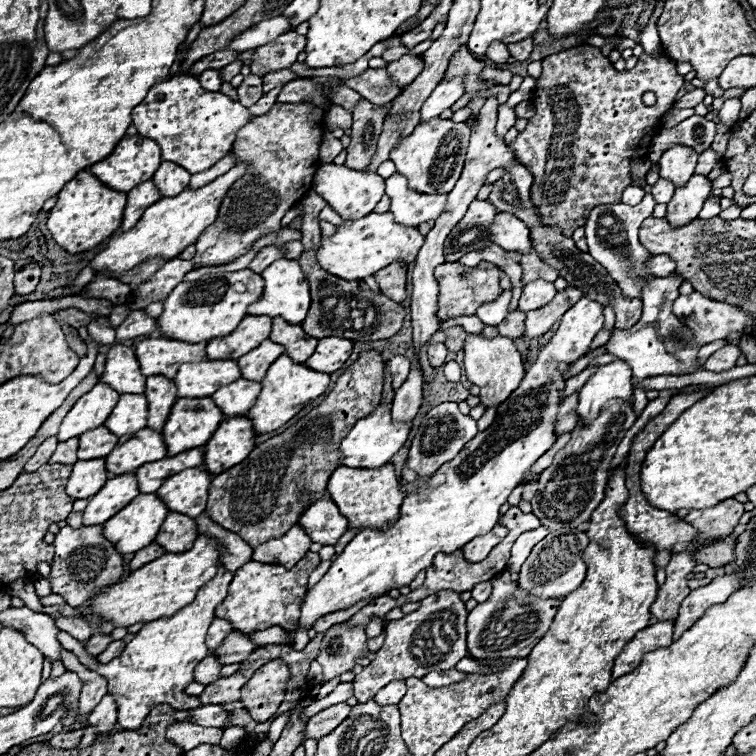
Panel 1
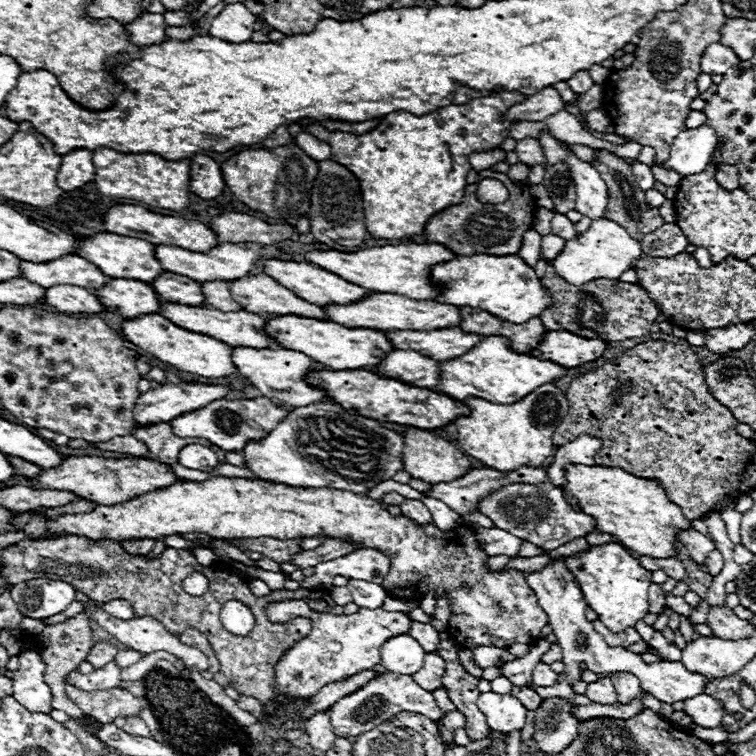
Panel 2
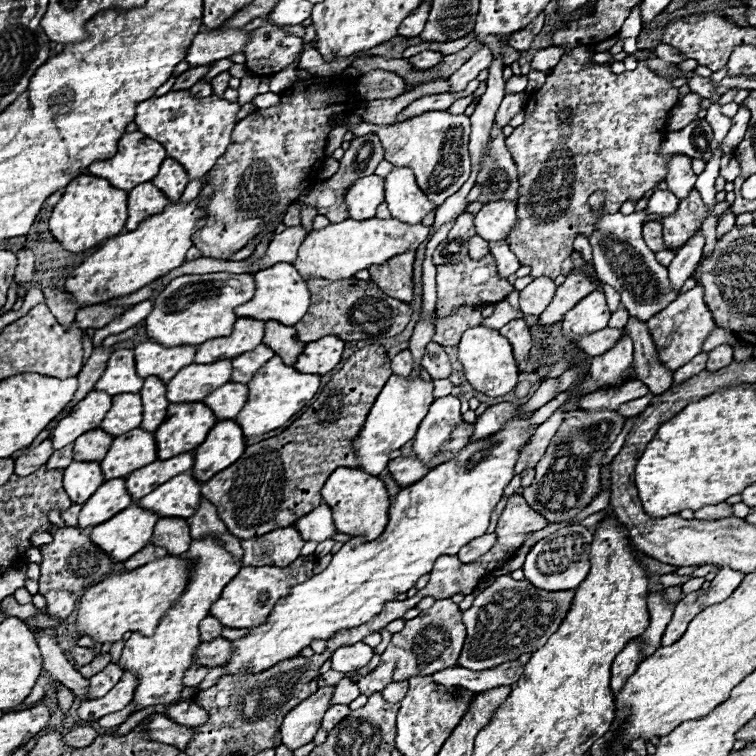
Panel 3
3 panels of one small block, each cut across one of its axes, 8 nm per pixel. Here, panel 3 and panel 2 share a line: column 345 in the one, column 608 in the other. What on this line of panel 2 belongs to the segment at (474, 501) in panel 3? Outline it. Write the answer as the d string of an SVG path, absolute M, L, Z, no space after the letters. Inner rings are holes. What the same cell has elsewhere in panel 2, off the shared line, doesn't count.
M602 544L582 552L576 558L566 558L566 564L576 574L588 606L598 614L600 622L610 632L618 634L648 614L648 586L652 584L652 572L644 570L624 546Z

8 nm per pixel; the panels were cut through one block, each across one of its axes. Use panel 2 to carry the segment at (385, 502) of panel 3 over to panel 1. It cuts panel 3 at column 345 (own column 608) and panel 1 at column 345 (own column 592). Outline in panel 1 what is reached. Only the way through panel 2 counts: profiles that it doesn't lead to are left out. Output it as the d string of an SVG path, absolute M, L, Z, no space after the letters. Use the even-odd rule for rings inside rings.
M340 466L330 476L326 494L334 500L334 504L340 508L340 514L346 516L350 528L372 528L372 530L384 530L398 518L400 502L404 500L404 492L400 490L398 478L394 474L394 466L382 466L380 470L366 470L366 468L348 468Z

